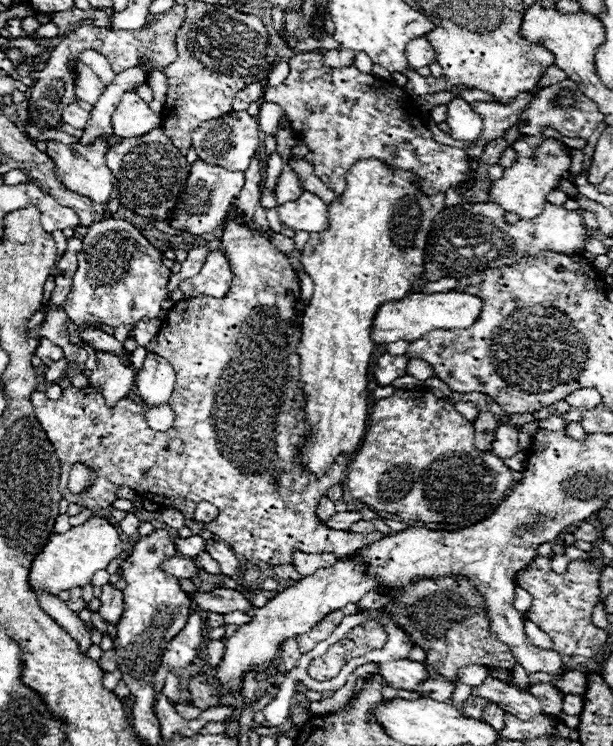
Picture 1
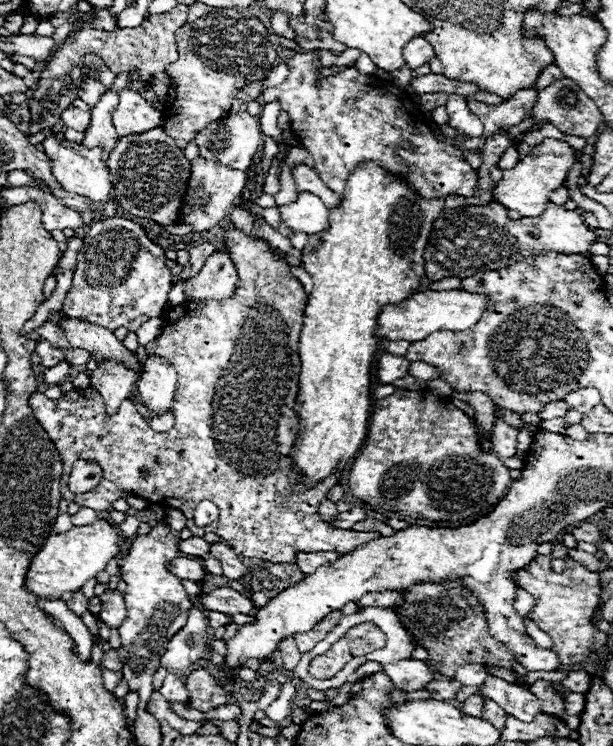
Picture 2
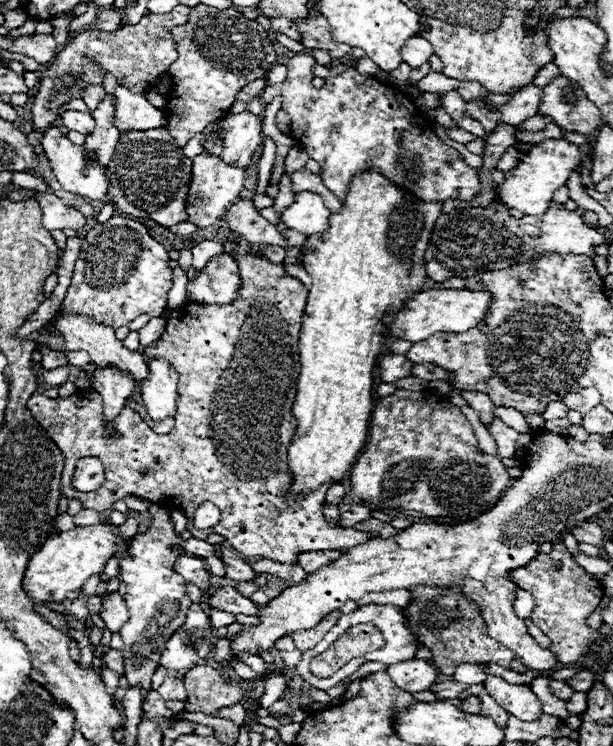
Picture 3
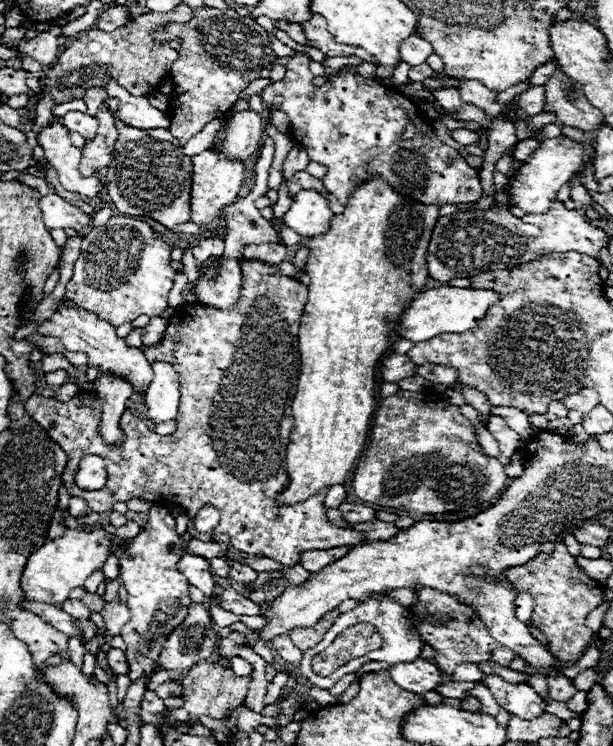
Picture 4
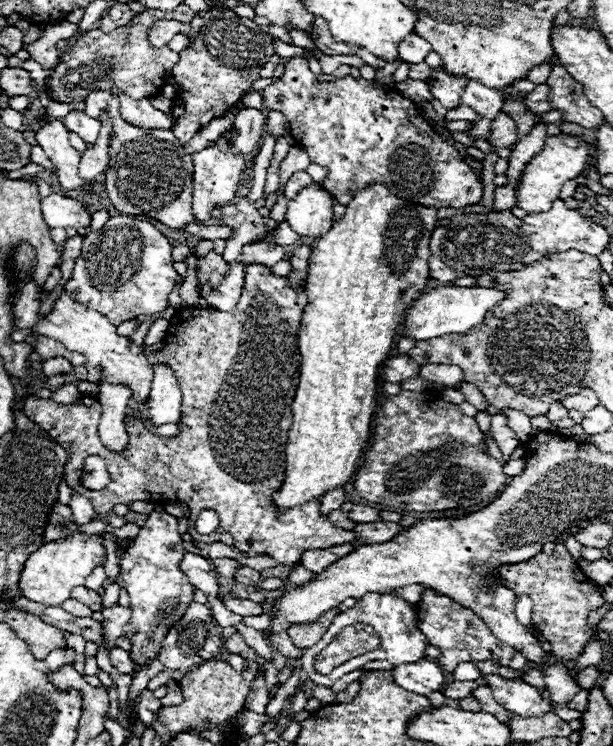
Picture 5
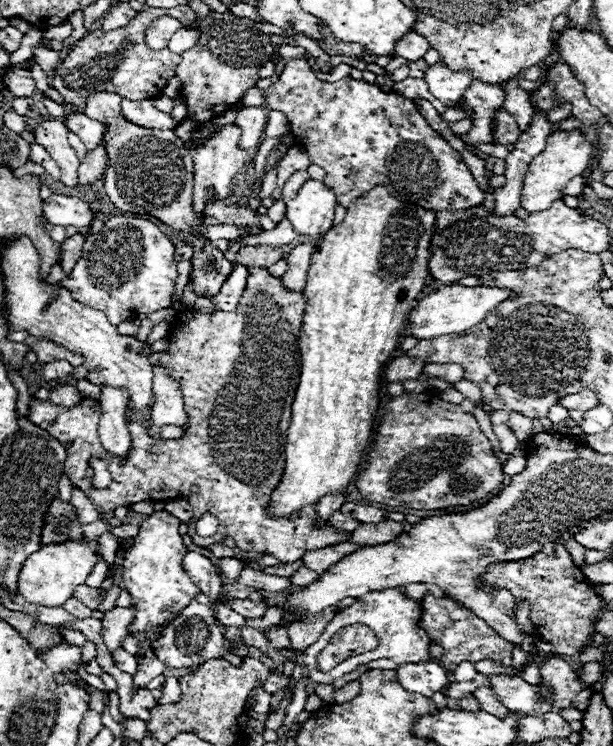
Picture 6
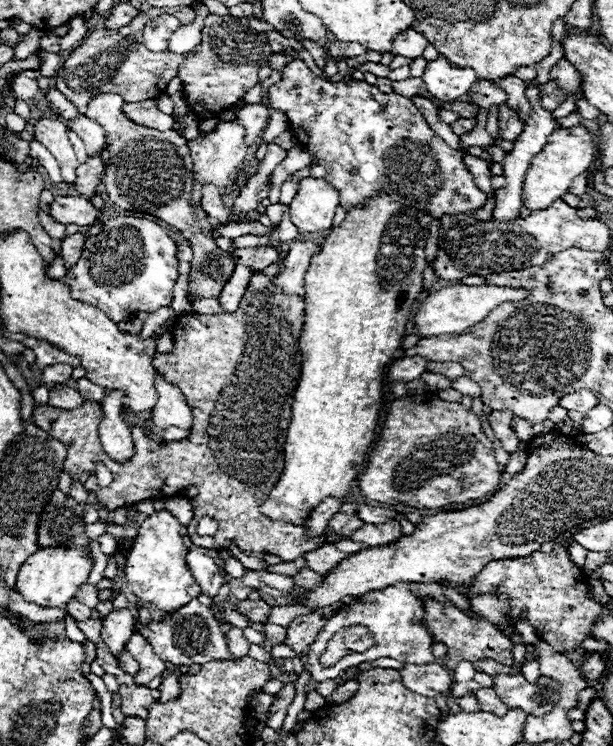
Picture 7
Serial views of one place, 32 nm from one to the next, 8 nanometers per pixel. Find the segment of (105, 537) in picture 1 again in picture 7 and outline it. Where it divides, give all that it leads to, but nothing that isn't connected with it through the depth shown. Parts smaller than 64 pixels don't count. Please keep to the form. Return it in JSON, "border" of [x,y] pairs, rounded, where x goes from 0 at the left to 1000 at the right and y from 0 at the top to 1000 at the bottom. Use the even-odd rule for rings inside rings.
{"border":[[[65,735],[59,737],[29,764],[26,788],[42,802],[42,807],[55,807],[59,812],[75,815],[101,815],[114,802],[121,802],[127,786],[134,786],[147,769],[150,745],[134,735]]]}

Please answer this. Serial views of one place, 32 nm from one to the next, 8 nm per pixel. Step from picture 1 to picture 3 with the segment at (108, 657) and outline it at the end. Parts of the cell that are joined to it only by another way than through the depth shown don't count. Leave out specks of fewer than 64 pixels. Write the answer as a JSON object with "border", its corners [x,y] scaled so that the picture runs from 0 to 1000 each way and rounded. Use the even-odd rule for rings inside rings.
{"border":[[[179,869],[179,871],[170,877],[170,887],[173,887],[173,895],[183,895],[183,898],[192,901],[192,903],[202,901],[202,885],[199,885],[196,871]]]}

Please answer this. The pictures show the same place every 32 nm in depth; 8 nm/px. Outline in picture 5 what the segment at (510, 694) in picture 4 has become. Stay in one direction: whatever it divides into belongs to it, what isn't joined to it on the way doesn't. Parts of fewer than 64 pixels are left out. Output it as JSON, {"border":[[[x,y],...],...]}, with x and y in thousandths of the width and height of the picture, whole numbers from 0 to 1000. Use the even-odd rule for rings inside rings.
{"border":[[[806,903],[793,906],[793,912],[799,925],[806,928],[806,936],[812,936],[812,941],[819,941],[819,946],[825,946],[825,952],[832,952],[835,957],[865,962],[865,960],[884,960],[900,949],[894,922],[878,925],[848,909],[825,912]]]}

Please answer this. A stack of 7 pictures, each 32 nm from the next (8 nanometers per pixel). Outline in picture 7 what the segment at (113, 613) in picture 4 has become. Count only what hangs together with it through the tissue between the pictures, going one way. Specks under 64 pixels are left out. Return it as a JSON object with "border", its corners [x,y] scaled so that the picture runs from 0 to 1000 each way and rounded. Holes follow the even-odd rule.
{"border":[[[209,815],[202,818],[186,818],[183,823],[173,826],[166,836],[166,858],[179,869],[186,879],[206,871],[206,861],[219,850],[219,826],[212,823]]]}

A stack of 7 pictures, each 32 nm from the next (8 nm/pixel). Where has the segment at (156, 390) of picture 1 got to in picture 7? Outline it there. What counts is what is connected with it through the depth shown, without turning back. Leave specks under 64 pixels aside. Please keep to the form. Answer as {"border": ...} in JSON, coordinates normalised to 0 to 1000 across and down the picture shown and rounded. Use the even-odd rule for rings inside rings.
{"border":[[[254,501],[254,523],[258,523],[258,539],[248,550],[248,566],[258,574],[287,571],[287,574],[310,576],[316,558],[300,536],[300,528],[294,525],[294,520],[271,512],[261,501]]]}

